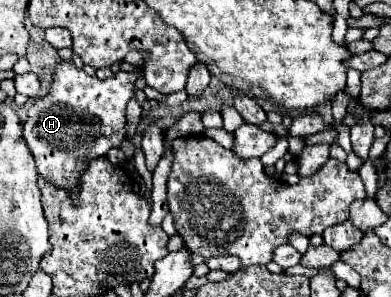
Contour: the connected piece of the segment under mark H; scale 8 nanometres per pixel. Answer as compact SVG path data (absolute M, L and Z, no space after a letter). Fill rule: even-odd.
M61 61L55 69L49 95L33 101L23 123L23 139L35 157L39 175L49 183L73 189L79 173L85 169L85 161L103 157L111 147L119 147L127 137L125 105L133 97L139 77L139 71L117 71L109 79L99 81L77 69L73 61ZM97 111L101 117L97 117Z

